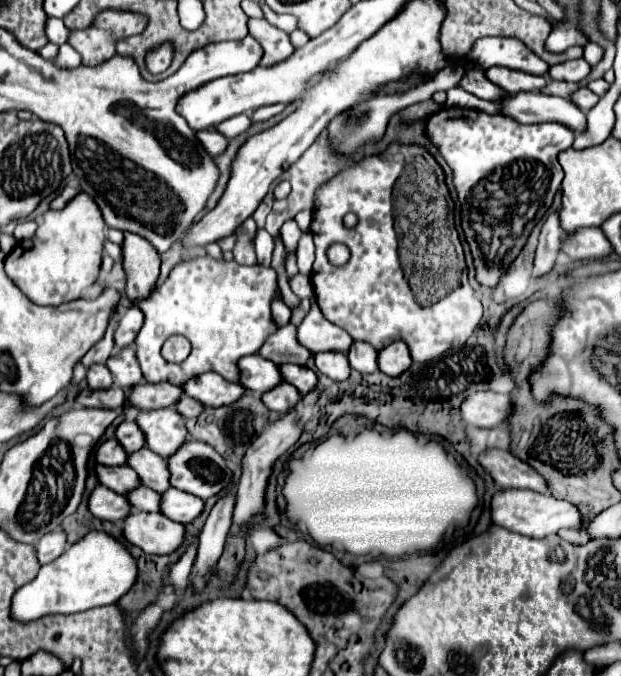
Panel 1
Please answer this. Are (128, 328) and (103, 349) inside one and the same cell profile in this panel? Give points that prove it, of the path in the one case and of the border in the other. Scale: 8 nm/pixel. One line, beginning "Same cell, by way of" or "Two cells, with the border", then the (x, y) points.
Two cells, with the border (116, 348), (114, 334), (116, 328), (118, 327), (121, 318), (121, 313), (123, 310)

